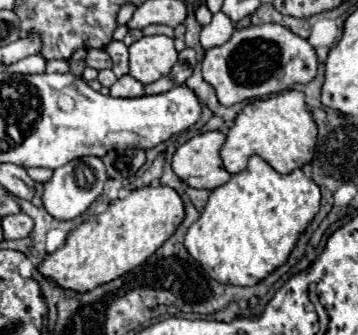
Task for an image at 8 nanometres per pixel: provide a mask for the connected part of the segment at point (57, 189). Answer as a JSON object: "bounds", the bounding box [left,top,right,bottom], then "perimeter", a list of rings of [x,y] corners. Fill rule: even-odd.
{"bounds":[43,156,107,220],"perimeter":[[[83,156],[77,160],[67,162],[65,166],[53,170],[53,176],[49,182],[45,182],[45,190],[43,190],[43,206],[45,210],[59,218],[59,220],[71,220],[81,216],[93,202],[95,198],[101,194],[103,184],[107,180],[105,174],[105,166],[101,162],[101,158],[97,156]]]}

